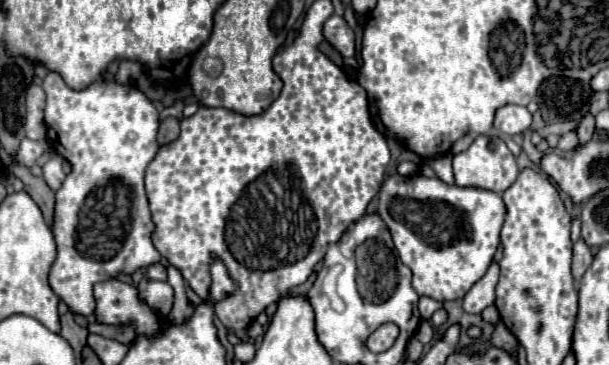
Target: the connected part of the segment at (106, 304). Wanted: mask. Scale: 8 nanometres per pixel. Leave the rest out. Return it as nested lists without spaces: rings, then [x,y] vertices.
[[[108,279],[108,281],[102,281],[102,283],[94,285],[94,299],[96,299],[96,319],[100,323],[118,325],[118,323],[132,321],[134,327],[136,327],[136,335],[138,337],[140,335],[146,335],[146,337],[156,335],[156,331],[158,331],[158,317],[152,313],[152,309],[148,305],[140,303],[138,287],[134,287],[130,283],[122,283],[118,279]]]

